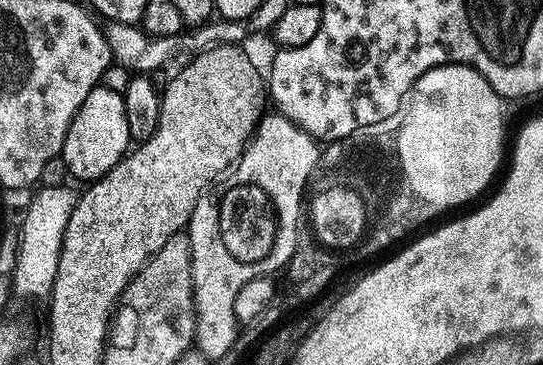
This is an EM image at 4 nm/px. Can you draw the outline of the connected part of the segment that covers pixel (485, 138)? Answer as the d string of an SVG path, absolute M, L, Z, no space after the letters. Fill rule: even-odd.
M441 64L439 68L425 72L414 85L417 91L413 108L402 128L402 159L406 172L411 172L412 180L420 186L426 200L432 204L448 204L452 210L458 210L461 204L468 203L489 186L490 179L502 164L502 143L506 140L506 124L502 121L503 97L468 64Z

